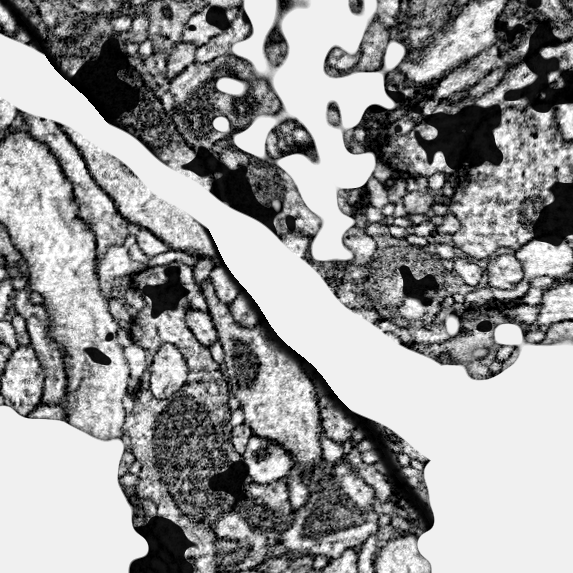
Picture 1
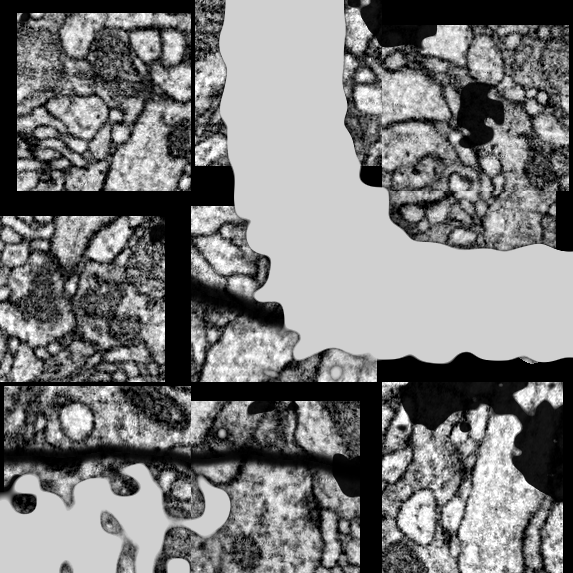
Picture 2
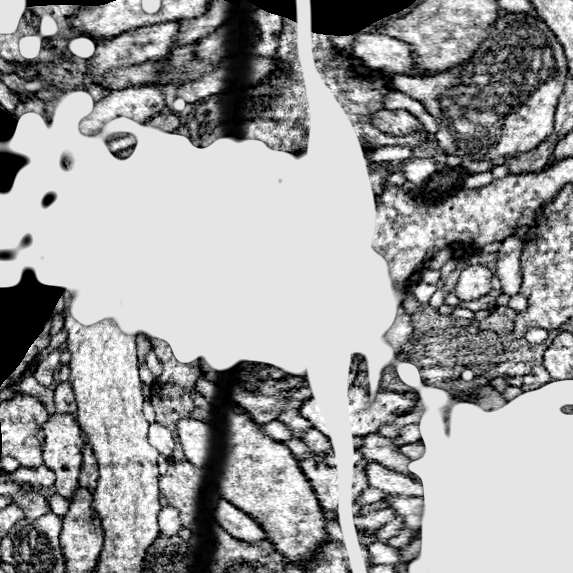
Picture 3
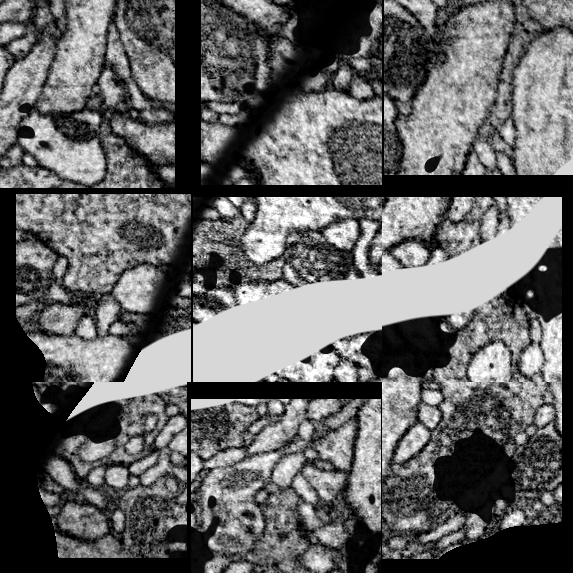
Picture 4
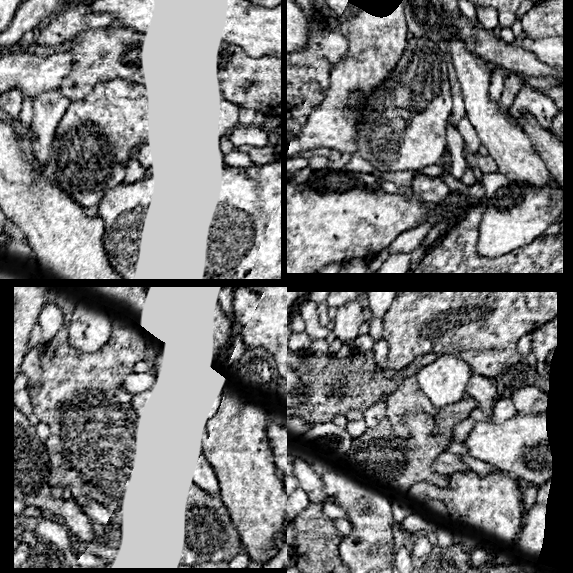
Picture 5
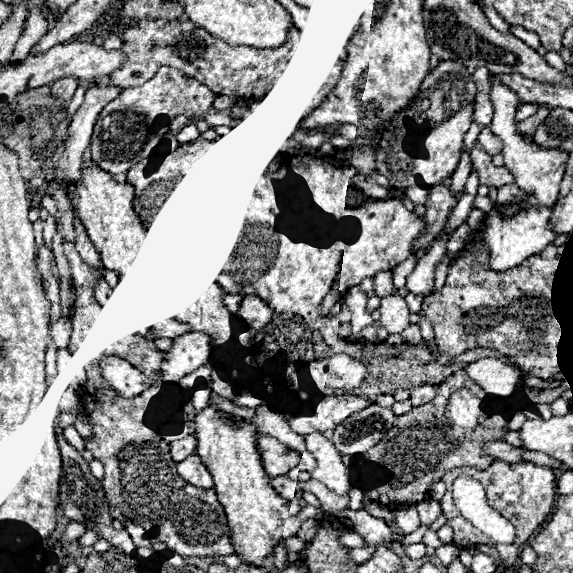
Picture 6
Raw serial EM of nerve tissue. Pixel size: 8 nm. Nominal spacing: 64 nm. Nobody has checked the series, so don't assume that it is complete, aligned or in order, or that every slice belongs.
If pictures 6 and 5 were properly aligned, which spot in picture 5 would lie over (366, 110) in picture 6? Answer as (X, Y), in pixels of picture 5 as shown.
(351, 95)

